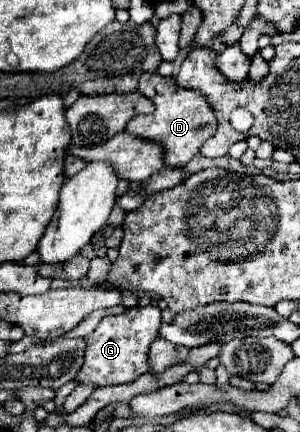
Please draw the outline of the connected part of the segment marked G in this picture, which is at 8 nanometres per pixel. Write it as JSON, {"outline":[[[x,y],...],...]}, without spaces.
{"outline":[[[158,305],[148,307],[130,307],[120,315],[104,317],[96,331],[88,335],[88,349],[82,369],[76,375],[78,383],[96,383],[98,387],[110,383],[130,383],[136,377],[148,373],[148,347],[158,337],[162,325]]]}

